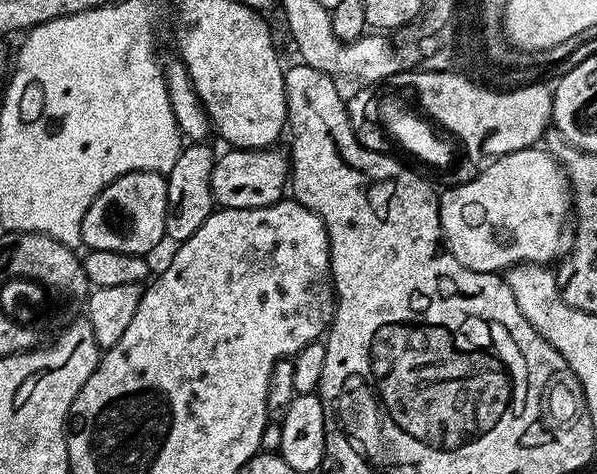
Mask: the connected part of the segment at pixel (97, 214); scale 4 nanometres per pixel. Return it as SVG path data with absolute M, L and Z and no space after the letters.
M132 171L128 175L120 175L88 207L88 211L82 220L81 244L87 250L99 249L100 251L116 251L117 253L140 253L150 255L166 237L166 212L168 211L168 187L163 174L152 171Z

